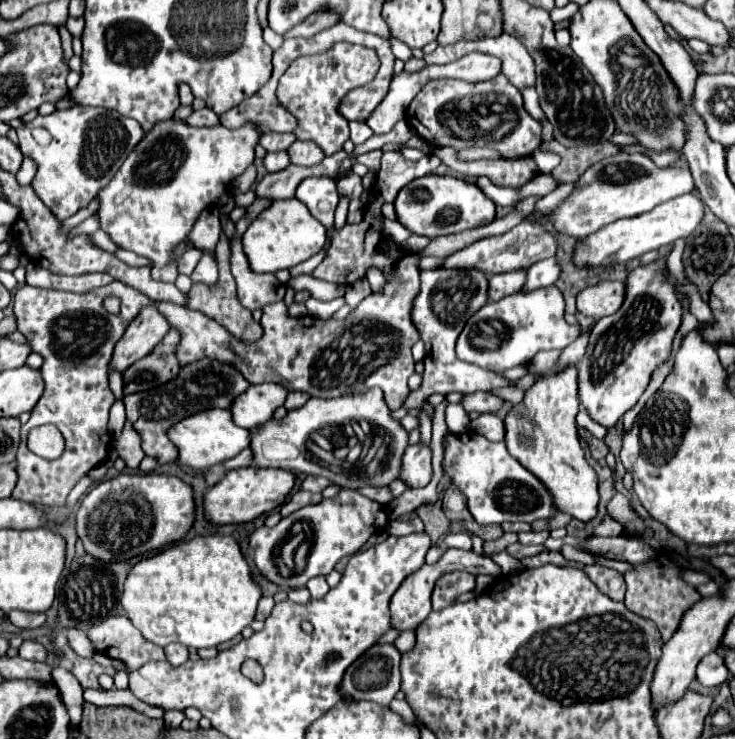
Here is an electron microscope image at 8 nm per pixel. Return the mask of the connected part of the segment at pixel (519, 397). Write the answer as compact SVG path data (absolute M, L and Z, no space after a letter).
M501 388L494 390L492 393L507 400L509 406L522 403L524 398L524 391L516 388Z

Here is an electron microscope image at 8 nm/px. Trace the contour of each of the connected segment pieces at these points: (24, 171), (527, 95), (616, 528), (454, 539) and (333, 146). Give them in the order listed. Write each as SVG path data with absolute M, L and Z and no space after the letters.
M24 156L22 160L22 166L20 166L19 172L16 174L18 182L20 184L31 184L37 170L37 165L32 162L32 158Z
M534 88L522 90L522 98L524 98L524 108L526 108L526 110L532 114L532 118L536 118L536 120L544 120L544 112L540 110L536 90L534 90Z
M606 516L606 520L594 530L594 534L596 536L620 536L622 534L622 526L616 520L612 520L610 516Z
M446 534L444 542L446 542L448 548L456 548L456 550L472 550L470 534Z
M336 44L324 54L304 56L290 64L286 74L280 78L276 98L280 106L290 110L296 116L298 126L294 136L298 140L314 140L324 156L332 156L342 150L342 144L348 140L348 120L340 114L340 102L344 94L354 88L368 84L376 76L380 61L376 50L354 46L354 44Z

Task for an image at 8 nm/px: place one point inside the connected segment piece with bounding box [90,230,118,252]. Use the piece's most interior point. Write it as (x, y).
(100, 239)

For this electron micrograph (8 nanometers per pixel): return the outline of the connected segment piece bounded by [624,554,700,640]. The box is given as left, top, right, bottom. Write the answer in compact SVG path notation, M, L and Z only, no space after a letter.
M660 554L652 562L638 564L638 566L634 566L632 572L624 574L626 576L626 600L624 600L624 604L634 614L640 614L642 618L654 620L654 624L658 626L664 640L672 638L672 634L676 632L676 628L680 624L684 610L688 610L692 606L692 602L700 600L700 594L694 590L694 586L680 580L682 570L684 568L674 564L666 554Z

